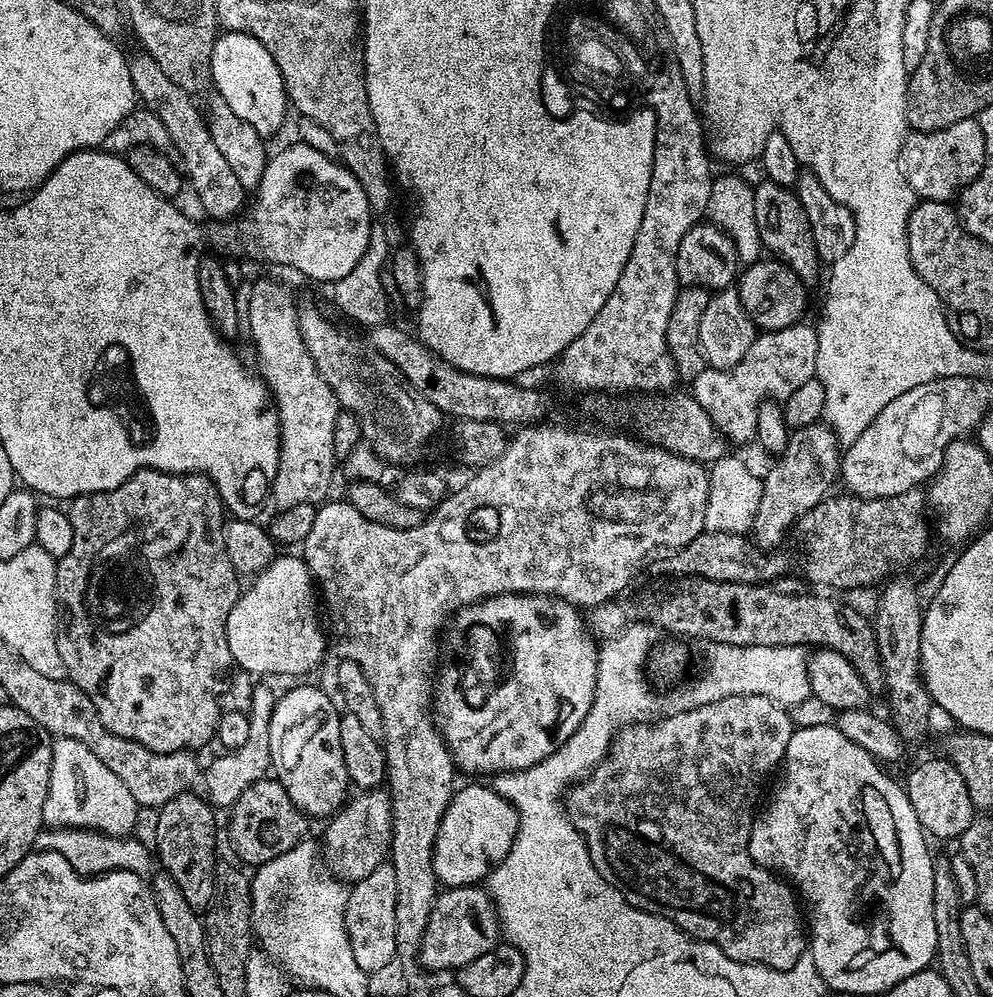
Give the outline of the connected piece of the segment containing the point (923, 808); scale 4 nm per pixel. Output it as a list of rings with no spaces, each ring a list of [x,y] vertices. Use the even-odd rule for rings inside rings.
[[[945,757],[930,758],[914,767],[904,780],[904,789],[921,826],[931,837],[957,839],[976,818],[976,809],[962,782],[961,772]]]

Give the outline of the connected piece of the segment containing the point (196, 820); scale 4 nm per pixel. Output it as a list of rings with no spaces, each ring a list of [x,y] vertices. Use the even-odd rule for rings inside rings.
[[[189,790],[178,794],[174,798],[170,798],[170,802],[166,802],[155,813],[156,816],[156,848],[154,844],[154,852],[158,857],[158,864],[163,871],[170,874],[170,878],[174,878],[174,882],[178,882],[178,890],[182,890],[182,898],[186,898],[186,902],[190,902],[190,906],[197,910],[207,909],[208,905],[212,902],[212,895],[214,894],[214,886],[216,885],[216,866],[218,857],[216,857],[216,816],[213,805],[209,803],[203,795],[195,796],[195,791]]]

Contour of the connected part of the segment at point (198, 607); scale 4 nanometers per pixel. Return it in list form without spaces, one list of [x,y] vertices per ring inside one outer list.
[[[139,468],[133,476],[126,478],[126,482],[122,482],[122,486],[114,486],[114,490],[72,497],[66,511],[74,530],[74,543],[70,546],[70,554],[56,560],[56,599],[63,615],[64,612],[68,615],[68,640],[58,639],[58,654],[62,654],[67,679],[76,684],[90,702],[94,702],[98,718],[106,730],[122,738],[130,738],[155,752],[197,750],[215,734],[216,723],[220,720],[220,704],[230,679],[228,667],[231,669],[234,664],[226,642],[226,618],[242,591],[241,577],[224,549],[226,509],[220,500],[220,492],[203,474],[173,474]]]

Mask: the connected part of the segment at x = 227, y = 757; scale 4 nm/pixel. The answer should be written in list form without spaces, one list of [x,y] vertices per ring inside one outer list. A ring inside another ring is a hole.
[[[256,682],[252,685],[252,707],[247,709],[248,716],[248,737],[237,746],[233,752],[224,752],[221,756],[216,756],[208,764],[208,769],[203,769],[202,784],[203,791],[207,799],[211,801],[217,809],[231,809],[232,804],[254,782],[265,779],[269,775],[272,767],[270,758],[270,714],[274,712],[274,706],[284,695],[285,685],[280,682]],[[268,683],[268,684],[264,684]],[[220,807],[220,808],[219,808]]]

